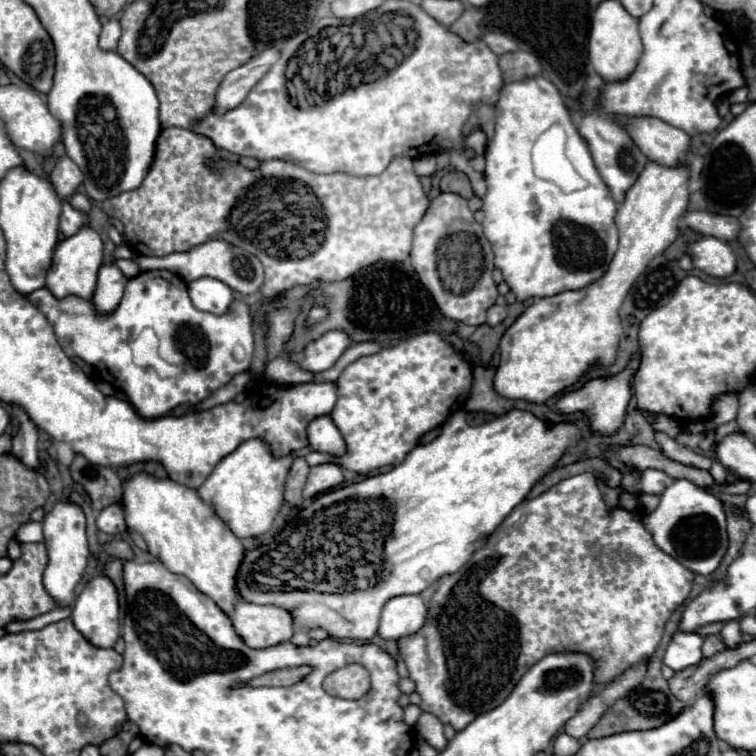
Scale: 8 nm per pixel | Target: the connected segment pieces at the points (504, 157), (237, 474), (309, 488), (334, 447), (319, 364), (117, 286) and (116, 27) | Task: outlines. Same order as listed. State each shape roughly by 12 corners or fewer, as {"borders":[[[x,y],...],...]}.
{"borders":[[[558,88],[500,90],[482,230],[518,302],[582,290],[618,248],[592,162],[568,194],[534,174]],[[262,438],[224,456],[198,488],[238,538],[266,534],[292,456]],[[336,464],[314,466],[304,486],[310,500],[344,482]],[[330,416],[306,426],[312,450],[344,454],[342,434]],[[326,332],[306,346],[302,368],[328,370],[352,342]],[[102,264],[92,298],[96,310],[116,310],[128,278]],[[118,20],[102,24],[100,48],[116,50],[120,40]]]}

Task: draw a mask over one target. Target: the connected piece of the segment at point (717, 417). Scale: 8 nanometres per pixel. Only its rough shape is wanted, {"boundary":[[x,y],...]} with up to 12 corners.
{"boundary":[[722,394],[714,402],[710,420],[716,426],[734,420],[736,394]]}

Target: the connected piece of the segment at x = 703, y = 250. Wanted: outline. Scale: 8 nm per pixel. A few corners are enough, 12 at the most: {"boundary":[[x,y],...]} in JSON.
{"boundary":[[714,236],[688,246],[694,266],[728,278],[736,270],[732,248]]}

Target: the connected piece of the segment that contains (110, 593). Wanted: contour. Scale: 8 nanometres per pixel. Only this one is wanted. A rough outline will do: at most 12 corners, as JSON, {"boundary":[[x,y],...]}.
{"boundary":[[92,578],[72,608],[76,630],[98,648],[120,638],[118,596]]}

